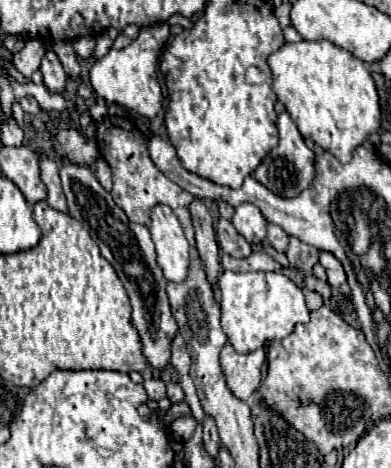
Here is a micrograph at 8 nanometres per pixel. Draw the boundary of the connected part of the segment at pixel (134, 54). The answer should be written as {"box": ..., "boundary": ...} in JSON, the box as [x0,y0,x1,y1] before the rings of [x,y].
{"box":[90,22,170,118],"boundary":[[[166,22],[146,26],[140,30],[140,36],[122,50],[110,50],[104,58],[96,60],[90,68],[90,84],[98,96],[102,96],[108,102],[116,102],[120,106],[126,106],[130,110],[136,110],[138,114],[146,118],[158,116],[162,110],[162,88],[158,82],[158,58],[160,50],[146,48],[146,42],[166,42],[170,36],[170,26]]]}

